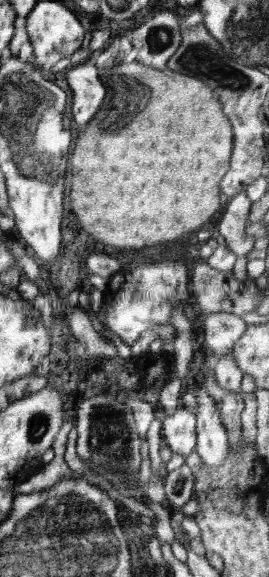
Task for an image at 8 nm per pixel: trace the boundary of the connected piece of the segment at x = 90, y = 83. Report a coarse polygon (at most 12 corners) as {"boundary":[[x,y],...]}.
{"boundary":[[85,63],[66,71],[73,119],[85,129],[107,89],[102,72]]}

